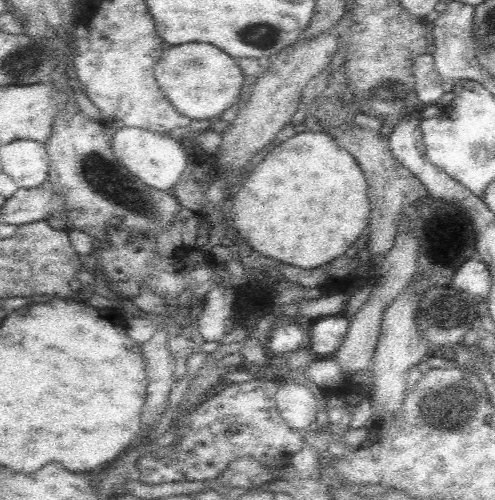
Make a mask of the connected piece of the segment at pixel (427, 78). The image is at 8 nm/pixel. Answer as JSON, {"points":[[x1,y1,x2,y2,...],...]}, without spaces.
{"points":[[423,53,418,56,413,63,412,71,419,104,422,107,440,104,440,98,444,93,441,86,443,82,434,67,432,55]]}

